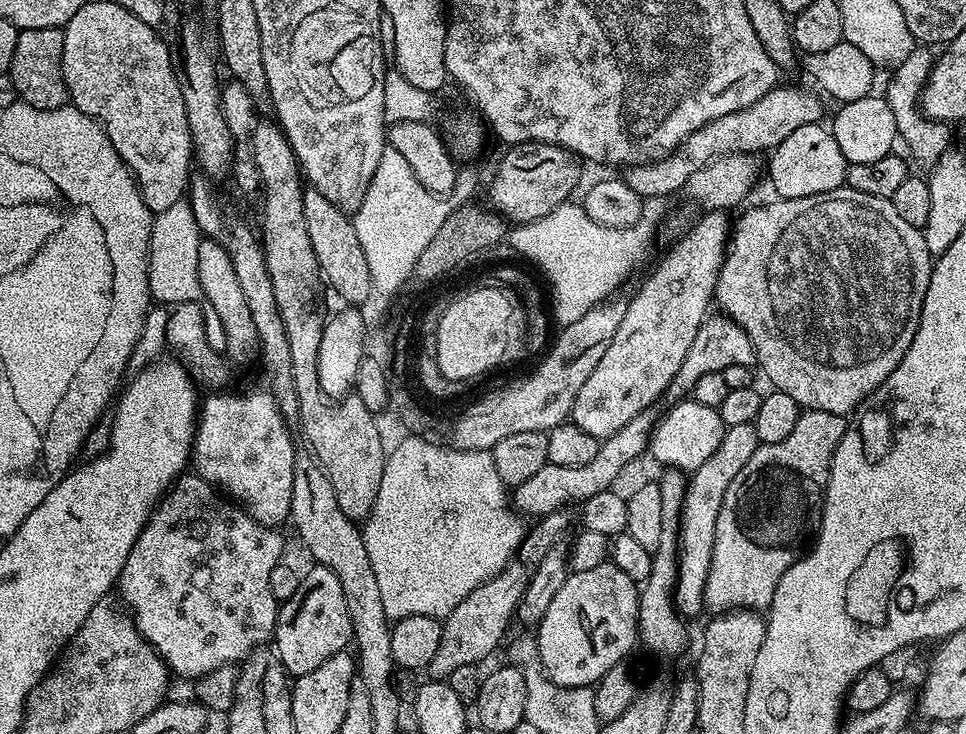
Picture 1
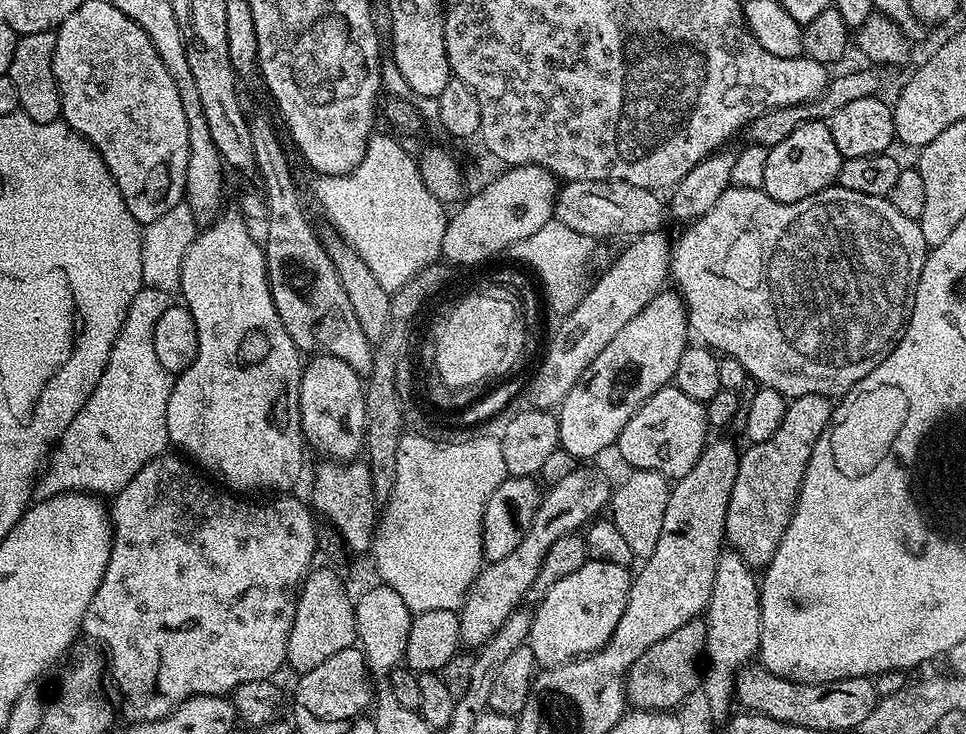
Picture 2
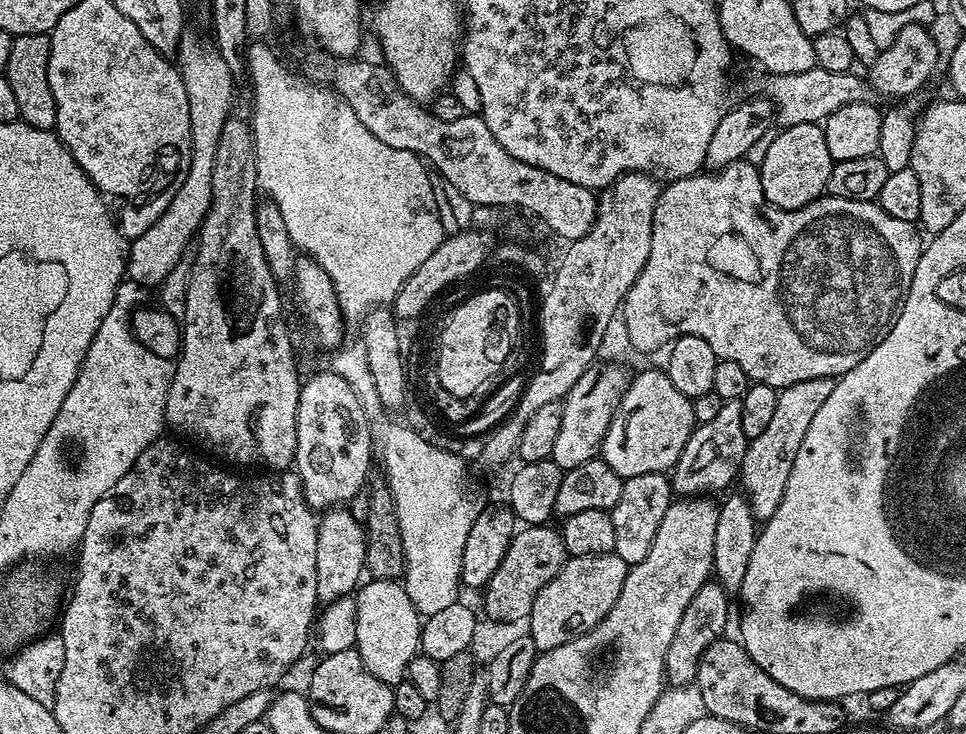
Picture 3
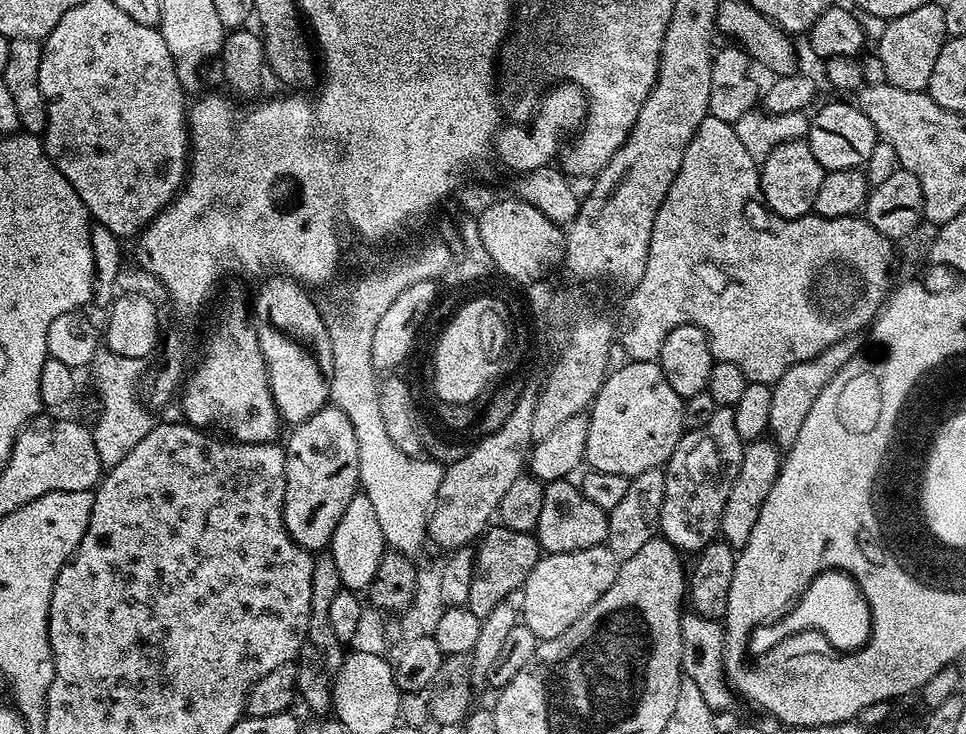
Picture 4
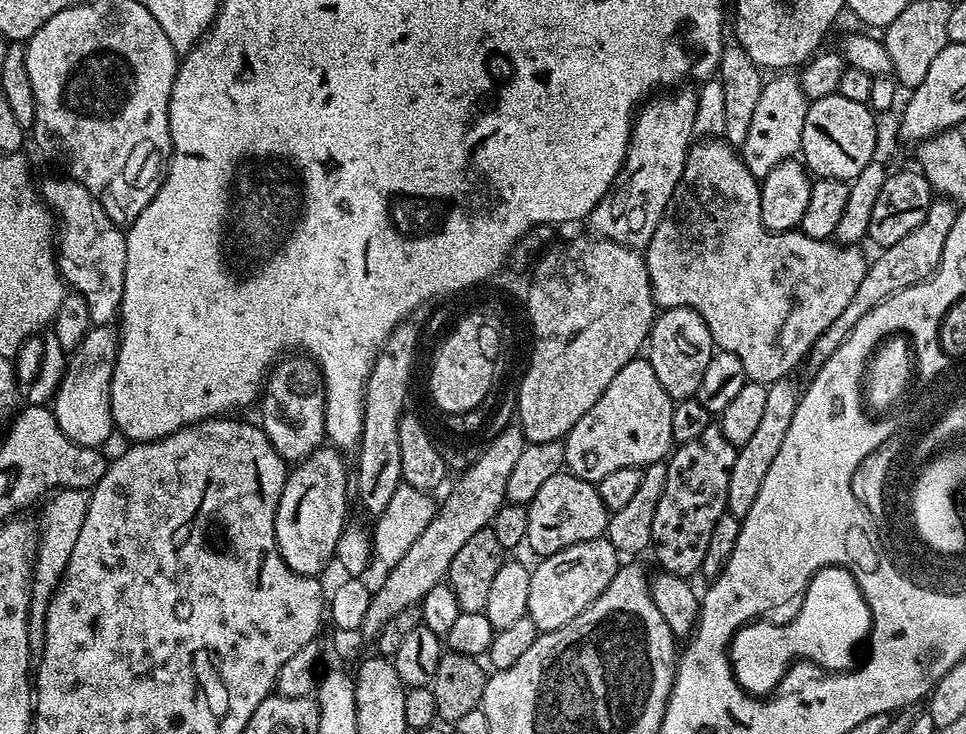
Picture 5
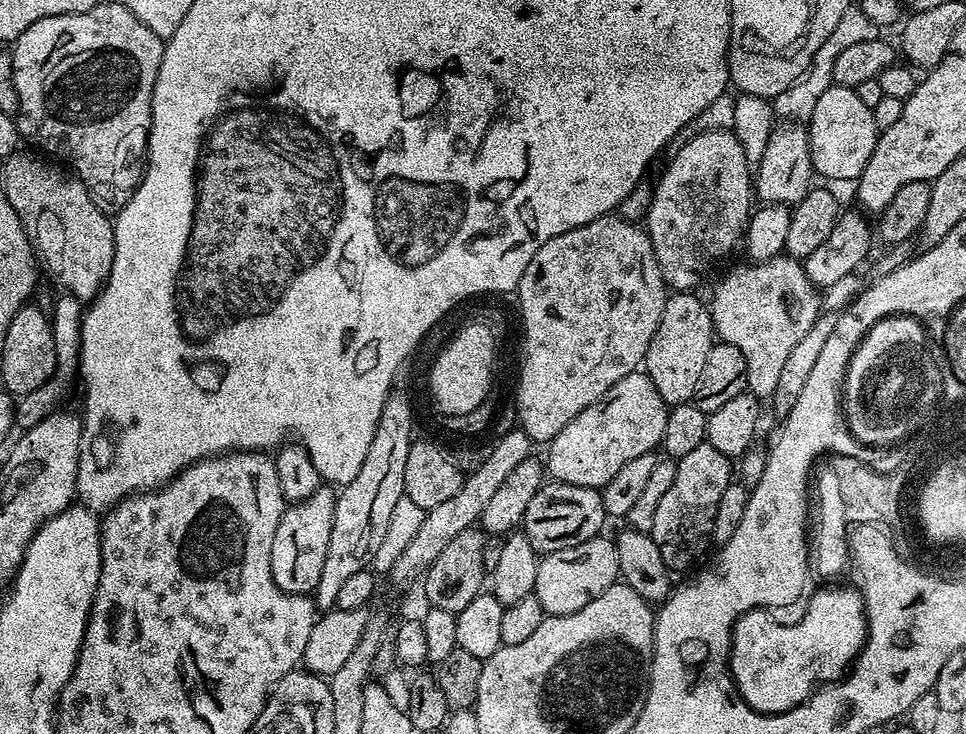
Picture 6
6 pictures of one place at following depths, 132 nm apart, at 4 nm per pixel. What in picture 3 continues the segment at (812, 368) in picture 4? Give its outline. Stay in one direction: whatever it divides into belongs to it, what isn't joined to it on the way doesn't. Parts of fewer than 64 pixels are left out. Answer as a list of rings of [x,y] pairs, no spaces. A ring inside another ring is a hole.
[[[810,378],[806,382],[794,382],[794,386],[786,386],[778,391],[778,406],[774,409],[774,419],[754,438],[748,442],[745,457],[738,475],[742,494],[748,499],[750,510],[757,521],[763,522],[778,510],[782,502],[782,494],[786,494],[786,482],[790,482],[790,470],[794,470],[794,458],[798,458],[798,450],[802,447],[802,438],[806,438],[806,430],[810,430],[810,422],[814,422],[814,414],[830,398],[836,380],[833,378]]]

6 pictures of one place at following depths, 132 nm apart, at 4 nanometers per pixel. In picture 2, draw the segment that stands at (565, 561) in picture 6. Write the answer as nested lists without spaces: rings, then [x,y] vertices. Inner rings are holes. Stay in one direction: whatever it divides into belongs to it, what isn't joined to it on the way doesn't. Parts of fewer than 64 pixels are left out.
[[[588,559],[574,574],[566,574],[562,582],[554,582],[546,595],[540,597],[532,612],[526,646],[541,669],[564,664],[577,656],[588,656],[612,637],[632,589],[634,576],[628,571],[623,564]]]

